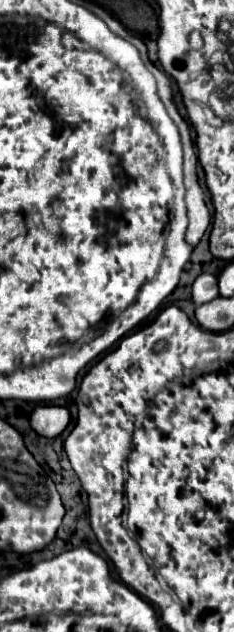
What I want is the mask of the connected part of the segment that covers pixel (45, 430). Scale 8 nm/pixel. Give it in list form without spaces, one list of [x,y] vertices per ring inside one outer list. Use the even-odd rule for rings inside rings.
[[[37,406],[31,414],[31,428],[45,438],[57,438],[69,424],[69,410],[63,406]]]

